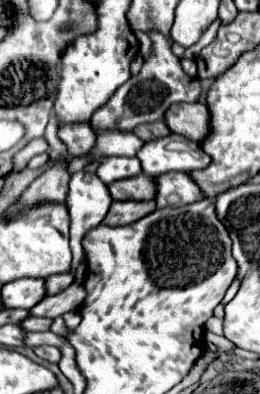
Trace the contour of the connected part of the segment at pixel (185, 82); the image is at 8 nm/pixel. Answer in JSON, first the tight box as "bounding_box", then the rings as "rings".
{"bounding_box":[90,31,202,133],"rings":[[[154,31],[150,35],[150,39],[154,43],[152,57],[148,61],[144,61],[142,71],[136,77],[130,77],[130,81],[126,81],[112,95],[112,99],[92,115],[90,127],[94,133],[106,131],[106,129],[134,131],[136,127],[140,127],[144,123],[162,121],[172,103],[196,103],[198,101],[198,97],[202,93],[200,81],[196,77],[188,77],[182,71],[180,61],[170,51],[170,39],[164,39],[164,35],[156,35]]]}

